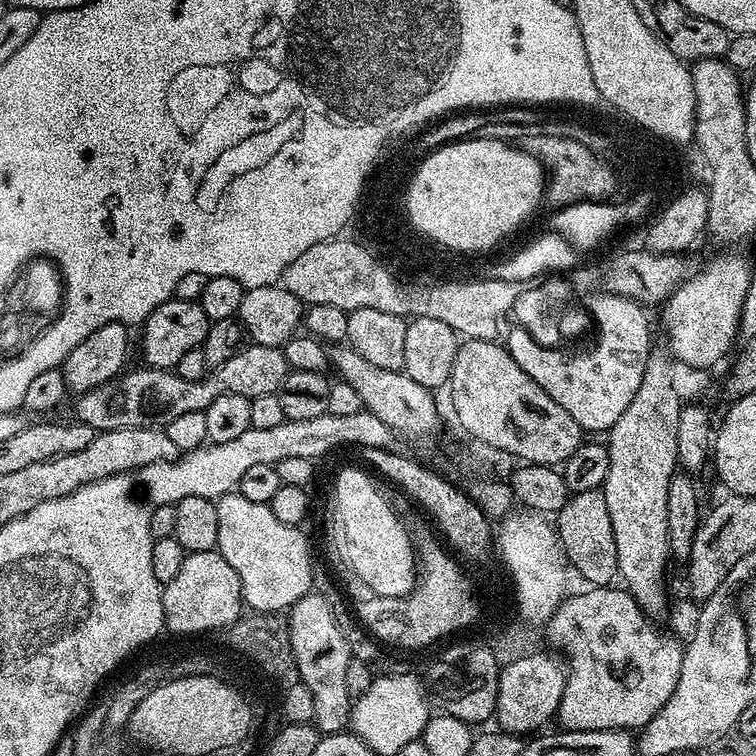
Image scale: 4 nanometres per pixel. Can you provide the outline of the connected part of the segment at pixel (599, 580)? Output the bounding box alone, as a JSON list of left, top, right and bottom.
[554,488,618,586]

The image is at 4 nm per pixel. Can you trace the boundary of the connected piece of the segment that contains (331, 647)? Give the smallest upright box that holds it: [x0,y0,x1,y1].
[287,594,354,734]

